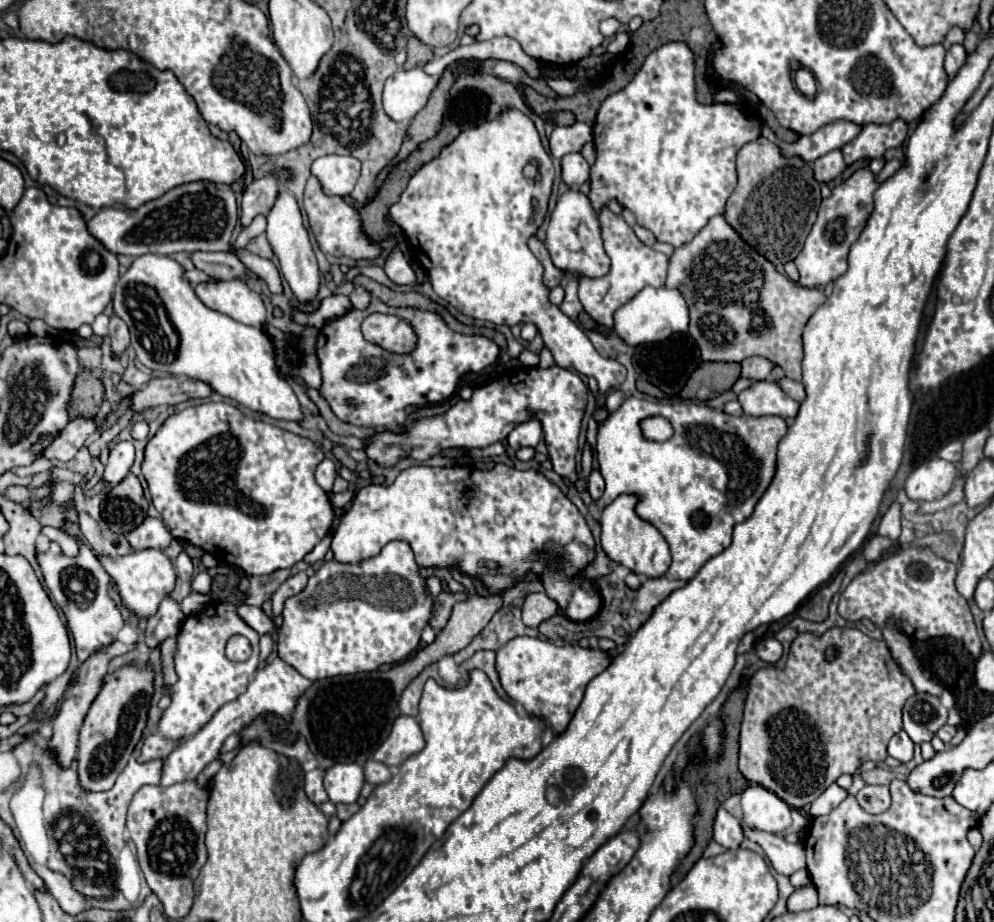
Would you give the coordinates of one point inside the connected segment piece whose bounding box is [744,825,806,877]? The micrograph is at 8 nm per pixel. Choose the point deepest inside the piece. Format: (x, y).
(786, 858)

